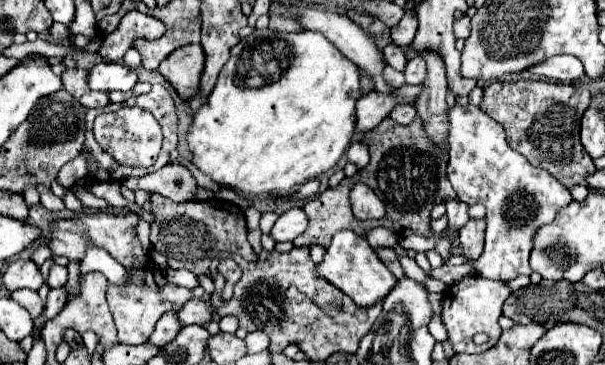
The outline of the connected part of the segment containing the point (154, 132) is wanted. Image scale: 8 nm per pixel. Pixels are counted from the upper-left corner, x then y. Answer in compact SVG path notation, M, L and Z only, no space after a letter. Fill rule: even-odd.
M121 107L119 111L99 115L95 119L93 133L95 133L99 145L111 157L115 157L119 163L123 159L123 149L129 149L135 155L135 159L129 163L129 167L151 167L157 161L157 155L161 151L161 127L159 127L157 119L141 107Z

